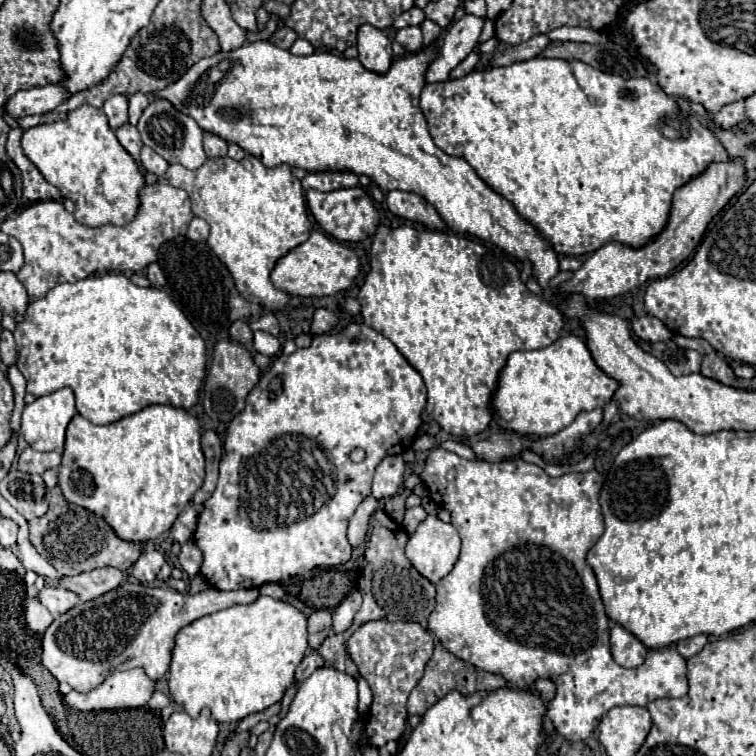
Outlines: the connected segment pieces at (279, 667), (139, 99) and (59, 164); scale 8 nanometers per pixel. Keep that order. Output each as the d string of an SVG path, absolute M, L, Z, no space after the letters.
M259 596L253 604L207 614L177 634L167 676L169 692L193 718L201 708L209 708L217 722L235 724L283 700L307 650L307 616L285 600Z
M141 92L129 96L129 124L131 126L135 126L139 122L139 114L143 114L143 110L147 108L147 104L149 104L149 100Z
M79 106L63 120L39 124L33 128L27 128L21 138L21 146L25 156L39 168L39 172L45 176L47 182L57 186L63 194L63 198L69 198L75 202L75 218L85 226L103 226L103 224L117 224L123 226L125 222L133 220L139 208L137 192L145 184L145 178L141 176L135 160L125 152L125 148L115 138L115 132L107 124L107 116L101 108L93 106Z

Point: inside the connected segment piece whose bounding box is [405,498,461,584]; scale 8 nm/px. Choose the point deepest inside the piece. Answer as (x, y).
(433, 548)

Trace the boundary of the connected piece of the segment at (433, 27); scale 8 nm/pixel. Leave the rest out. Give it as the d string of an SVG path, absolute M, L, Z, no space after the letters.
M425 20L423 24L421 24L421 30L423 30L423 40L425 40L425 46L429 46L433 40L437 40L439 36L441 36L441 28L435 24L435 22L431 22L431 20Z

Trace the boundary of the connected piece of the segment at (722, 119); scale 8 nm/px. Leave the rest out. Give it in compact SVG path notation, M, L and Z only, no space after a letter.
M737 100L737 102L731 102L727 106L723 106L715 116L713 120L723 126L723 128L733 128L737 126L739 122L743 122L747 116L745 116L745 104L743 100Z

